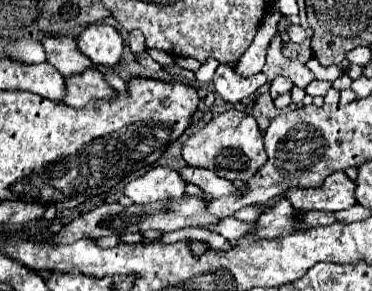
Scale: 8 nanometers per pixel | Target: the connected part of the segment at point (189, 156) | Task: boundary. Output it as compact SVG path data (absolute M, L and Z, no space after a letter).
M227 110L207 122L201 130L193 132L183 144L183 160L195 168L213 170L217 176L231 182L245 182L253 176L253 172L267 162L267 154L263 150L263 136L253 116Z

